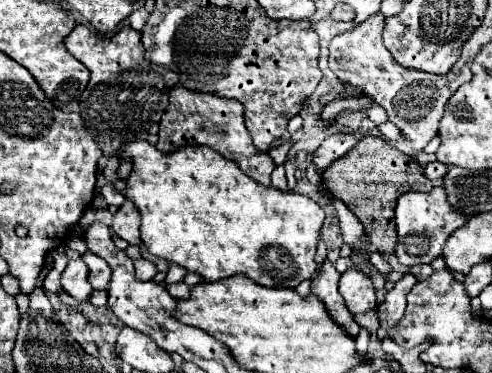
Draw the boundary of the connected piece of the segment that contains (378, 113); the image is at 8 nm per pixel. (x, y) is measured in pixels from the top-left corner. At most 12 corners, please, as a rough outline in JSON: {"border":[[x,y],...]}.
{"border":[[377,104],[365,108],[375,124],[389,122],[385,110]]}

